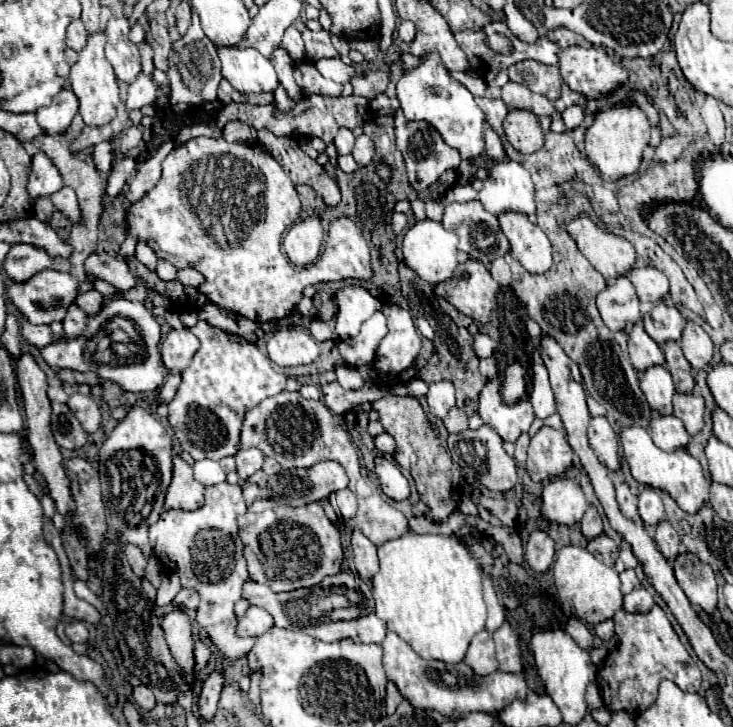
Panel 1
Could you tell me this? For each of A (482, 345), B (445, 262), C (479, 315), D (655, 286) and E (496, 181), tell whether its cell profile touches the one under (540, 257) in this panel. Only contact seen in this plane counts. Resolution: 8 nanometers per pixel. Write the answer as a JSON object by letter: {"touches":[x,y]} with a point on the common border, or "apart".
{"A":"apart","B":"apart","C":"apart","D":"apart","E":{"touches":[515,212]}}

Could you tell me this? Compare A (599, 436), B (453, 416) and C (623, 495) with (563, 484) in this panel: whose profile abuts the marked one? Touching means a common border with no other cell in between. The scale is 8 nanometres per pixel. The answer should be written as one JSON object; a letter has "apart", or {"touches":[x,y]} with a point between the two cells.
{"A":"apart","B":"apart","C":"apart"}

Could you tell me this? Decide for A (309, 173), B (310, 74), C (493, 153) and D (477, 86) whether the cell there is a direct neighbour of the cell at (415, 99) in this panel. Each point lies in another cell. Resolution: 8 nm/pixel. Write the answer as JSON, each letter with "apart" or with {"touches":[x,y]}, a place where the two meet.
{"A":"apart","B":"apart","C":{"touches":[484,139]},"D":{"touches":[461,84]}}

